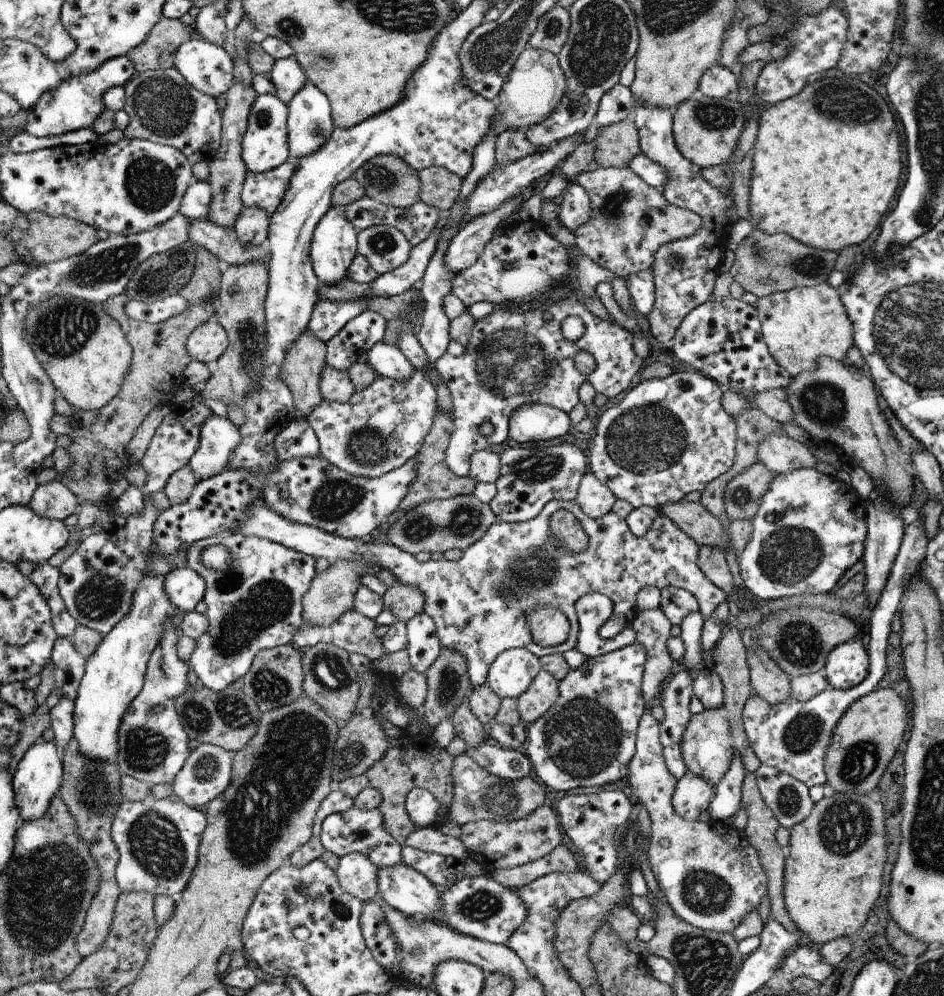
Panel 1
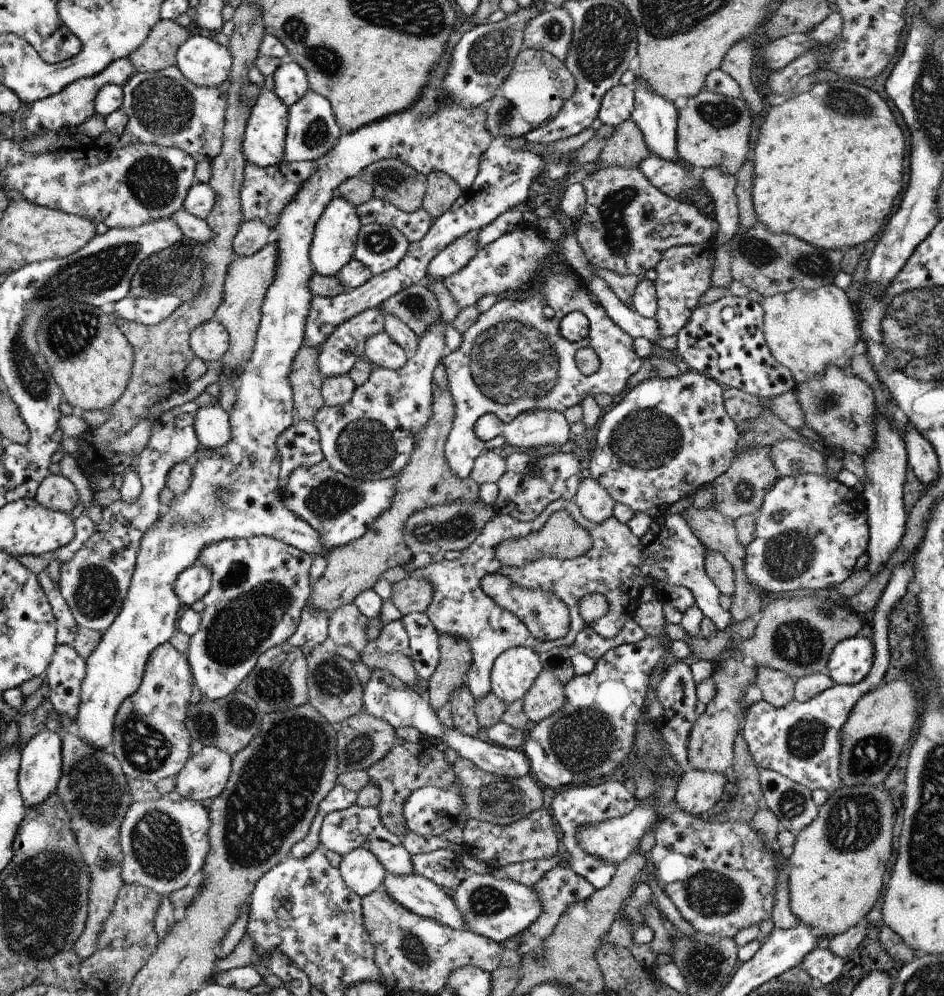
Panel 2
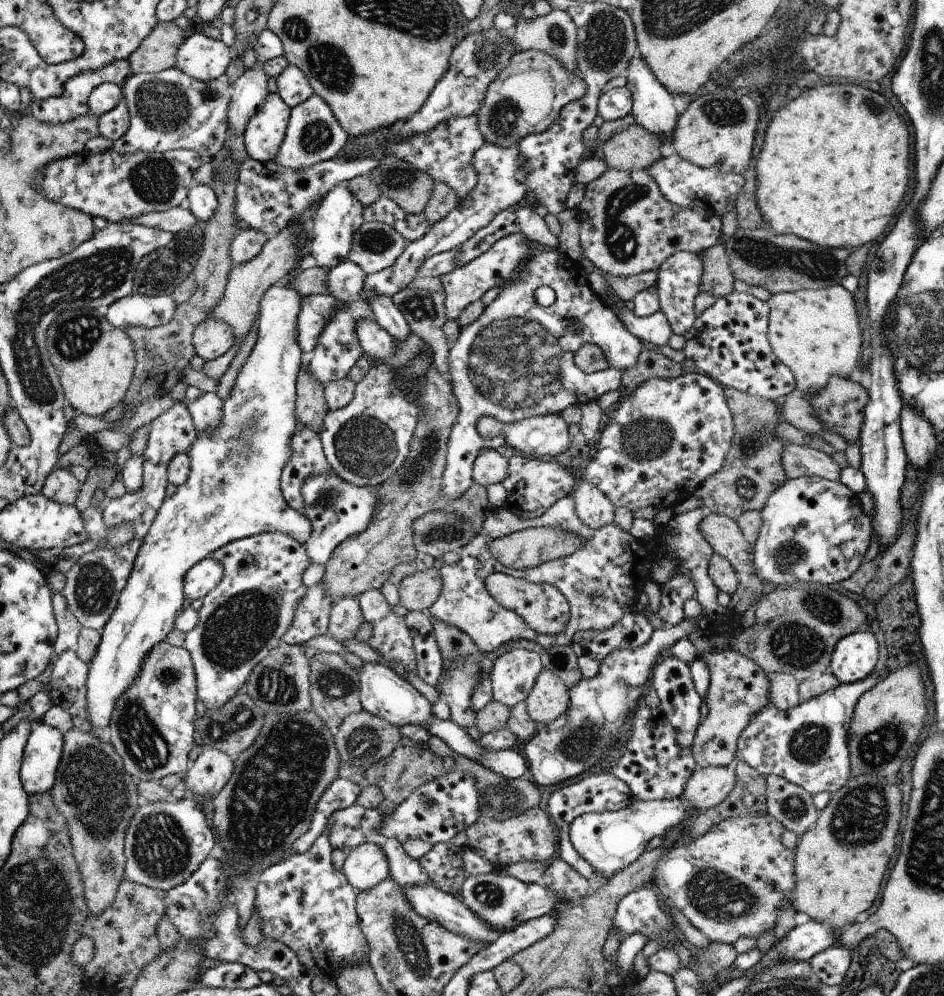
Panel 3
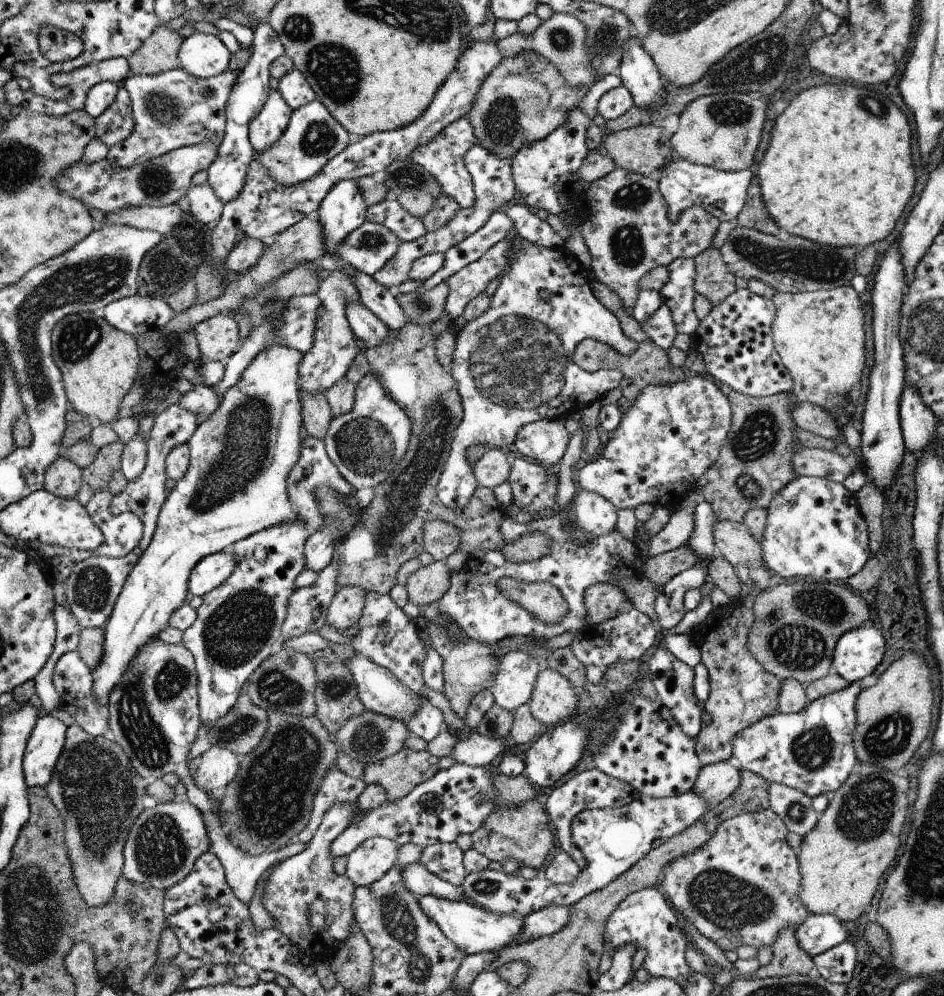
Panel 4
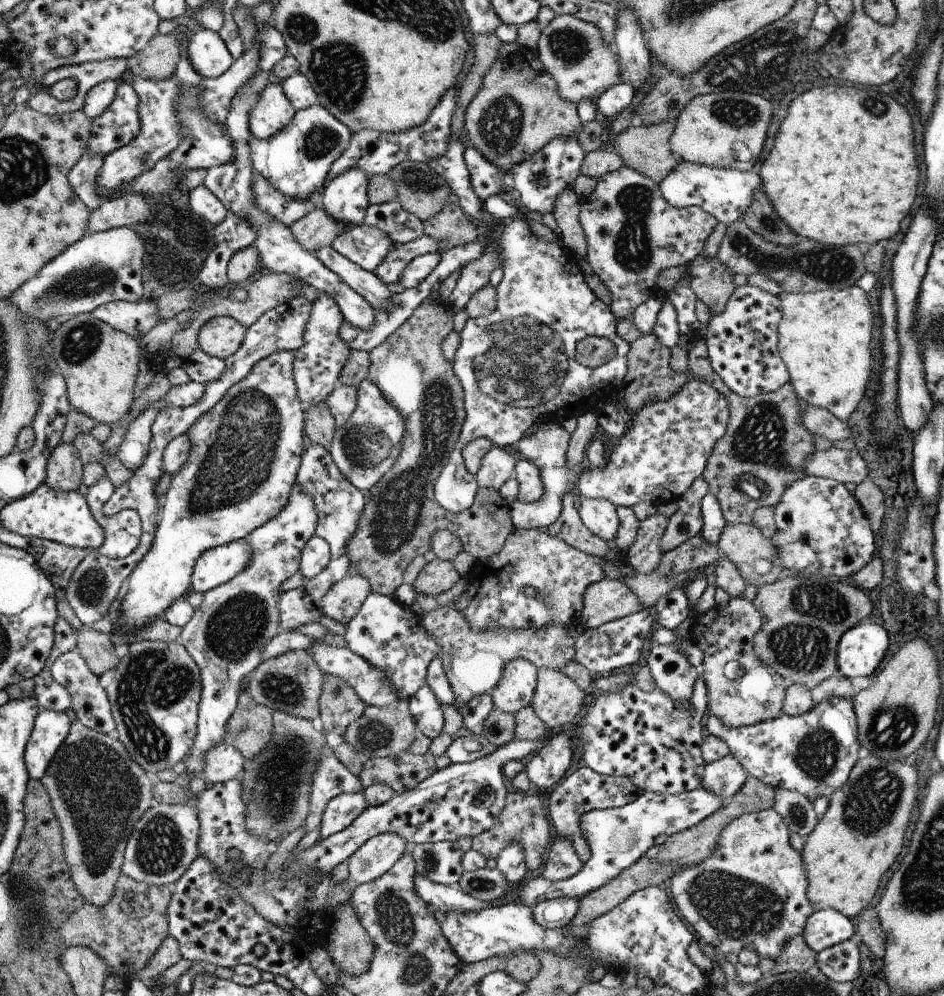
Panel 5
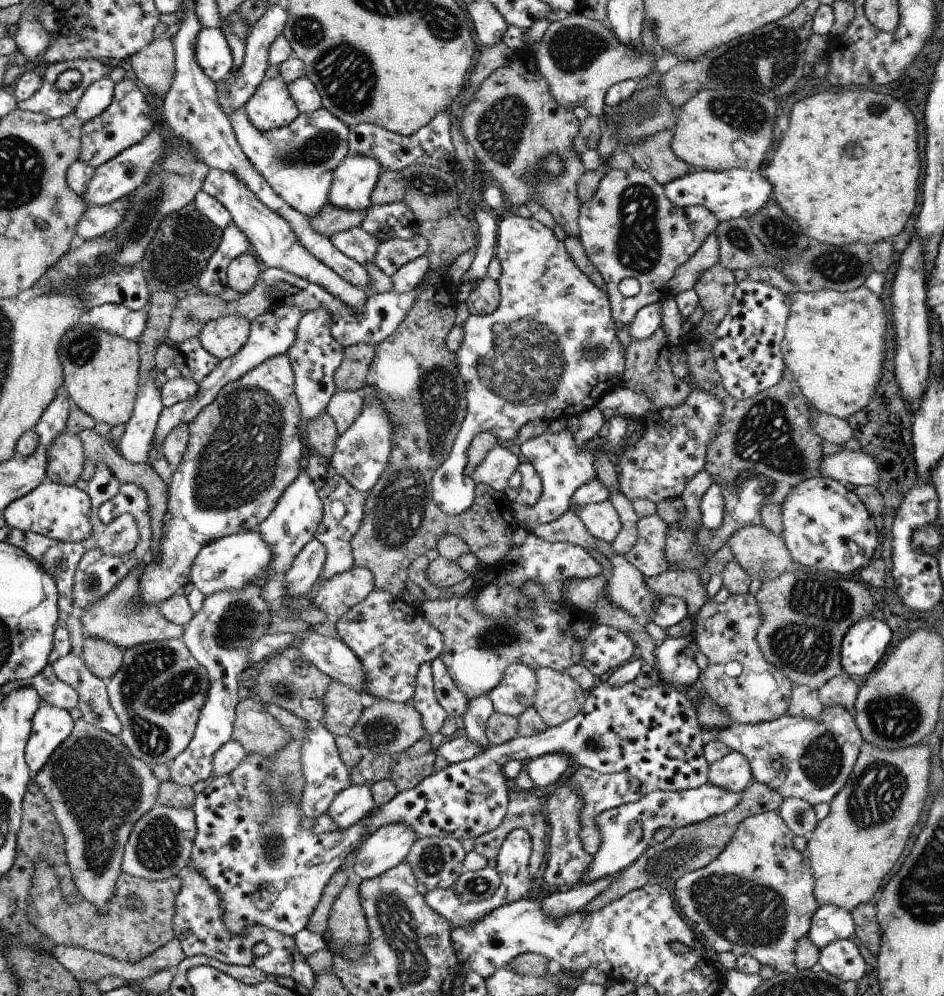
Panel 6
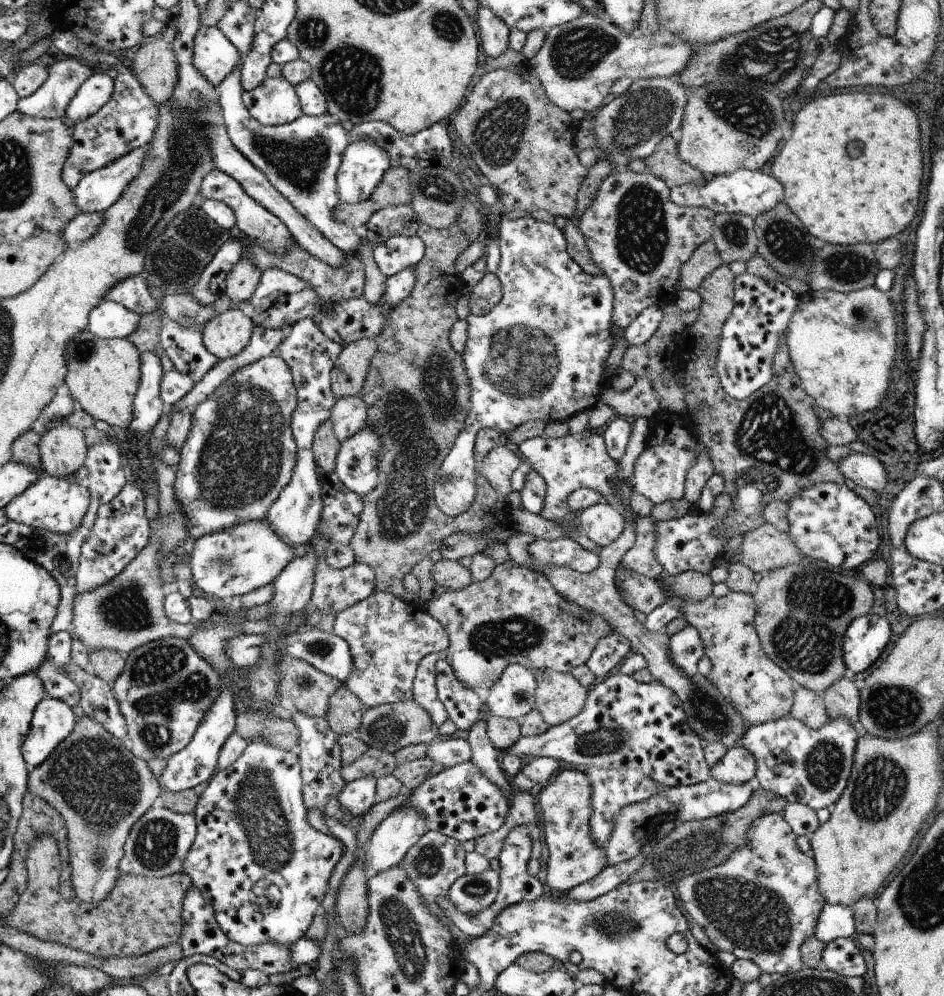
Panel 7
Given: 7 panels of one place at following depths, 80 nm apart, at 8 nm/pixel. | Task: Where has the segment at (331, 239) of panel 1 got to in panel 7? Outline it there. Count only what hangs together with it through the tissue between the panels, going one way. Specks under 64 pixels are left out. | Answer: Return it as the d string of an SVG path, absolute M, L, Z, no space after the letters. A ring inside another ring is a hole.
M372 141L350 143L338 172L340 203L368 201L384 173L391 167L387 152Z

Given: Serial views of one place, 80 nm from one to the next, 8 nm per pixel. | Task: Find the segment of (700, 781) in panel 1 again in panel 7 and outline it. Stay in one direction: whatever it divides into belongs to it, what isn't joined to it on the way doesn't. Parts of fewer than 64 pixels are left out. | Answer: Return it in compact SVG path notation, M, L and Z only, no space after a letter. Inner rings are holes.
M736 745L711 767L711 776L729 785L741 785L755 780L756 761L750 751Z

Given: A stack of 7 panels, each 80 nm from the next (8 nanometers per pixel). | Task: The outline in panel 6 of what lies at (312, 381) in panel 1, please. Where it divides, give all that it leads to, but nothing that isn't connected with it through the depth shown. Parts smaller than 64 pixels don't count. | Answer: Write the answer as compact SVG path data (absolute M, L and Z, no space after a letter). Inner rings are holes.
M326 412L307 424L307 443L310 451L320 453L330 459L335 452L335 442L339 438L335 420Z

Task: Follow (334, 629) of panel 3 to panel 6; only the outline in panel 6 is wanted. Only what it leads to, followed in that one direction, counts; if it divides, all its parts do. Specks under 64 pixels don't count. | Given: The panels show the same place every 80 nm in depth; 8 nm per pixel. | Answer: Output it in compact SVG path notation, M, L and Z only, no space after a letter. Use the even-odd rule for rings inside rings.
M353 566L342 574L319 580L310 599L316 608L337 619L375 590L374 581L371 571Z

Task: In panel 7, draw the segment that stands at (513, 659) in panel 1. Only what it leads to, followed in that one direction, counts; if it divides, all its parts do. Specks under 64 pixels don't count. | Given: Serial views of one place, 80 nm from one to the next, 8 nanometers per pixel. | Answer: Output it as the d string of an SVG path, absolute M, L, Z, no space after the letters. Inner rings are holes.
M509 664L489 688L485 706L491 715L518 720L535 708L535 673L521 664Z

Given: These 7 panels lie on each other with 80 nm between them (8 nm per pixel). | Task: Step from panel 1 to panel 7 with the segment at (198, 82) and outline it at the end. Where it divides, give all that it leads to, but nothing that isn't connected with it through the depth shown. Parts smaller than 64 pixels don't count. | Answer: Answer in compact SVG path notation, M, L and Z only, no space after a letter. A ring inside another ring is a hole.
M200 25L194 39L193 63L207 81L217 87L240 61L239 49L218 27Z

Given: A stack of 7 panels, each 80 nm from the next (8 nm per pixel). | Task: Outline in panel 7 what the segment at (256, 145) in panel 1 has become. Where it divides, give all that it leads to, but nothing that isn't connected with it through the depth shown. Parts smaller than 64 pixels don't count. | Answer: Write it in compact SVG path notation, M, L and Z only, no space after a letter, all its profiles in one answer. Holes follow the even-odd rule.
M283 76L266 77L251 91L243 92L243 103L260 124L283 125L303 115L296 87Z

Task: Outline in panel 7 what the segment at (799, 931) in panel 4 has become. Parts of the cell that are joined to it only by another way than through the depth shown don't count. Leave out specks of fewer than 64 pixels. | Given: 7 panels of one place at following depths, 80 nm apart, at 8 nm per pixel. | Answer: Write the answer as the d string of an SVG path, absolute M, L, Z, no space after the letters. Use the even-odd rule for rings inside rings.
M830 903L822 907L816 919L814 937L826 944L840 937L854 937L854 934L855 920L851 907Z

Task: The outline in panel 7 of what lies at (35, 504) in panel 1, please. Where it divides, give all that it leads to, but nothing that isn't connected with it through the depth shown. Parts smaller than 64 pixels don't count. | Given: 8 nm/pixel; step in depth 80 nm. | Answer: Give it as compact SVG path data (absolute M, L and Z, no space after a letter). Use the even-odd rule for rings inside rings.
M65 422L43 433L39 449L44 475L67 480L86 463L89 448L82 429Z

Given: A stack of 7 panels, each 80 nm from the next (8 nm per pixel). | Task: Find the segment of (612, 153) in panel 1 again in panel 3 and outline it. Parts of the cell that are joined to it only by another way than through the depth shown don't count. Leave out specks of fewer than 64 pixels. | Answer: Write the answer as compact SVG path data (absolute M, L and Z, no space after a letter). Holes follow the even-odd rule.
M636 123L609 138L601 147L600 154L610 169L623 171L646 170L660 157L663 137L650 134Z

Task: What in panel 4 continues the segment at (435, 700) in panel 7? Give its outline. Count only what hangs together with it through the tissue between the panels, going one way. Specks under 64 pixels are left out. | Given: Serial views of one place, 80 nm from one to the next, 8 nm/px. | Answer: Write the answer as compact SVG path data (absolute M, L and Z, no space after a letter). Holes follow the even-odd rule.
M424 696L421 707L406 722L411 735L420 736L430 742L445 726L445 718L440 708L432 706Z

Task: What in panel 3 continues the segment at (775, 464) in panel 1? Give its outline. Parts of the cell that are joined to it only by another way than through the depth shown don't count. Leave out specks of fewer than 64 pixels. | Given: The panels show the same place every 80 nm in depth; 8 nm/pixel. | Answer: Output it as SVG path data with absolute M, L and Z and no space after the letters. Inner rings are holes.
M794 443L784 444L781 463L788 479L821 476L838 481L842 470L829 454Z

